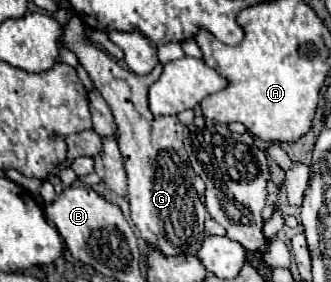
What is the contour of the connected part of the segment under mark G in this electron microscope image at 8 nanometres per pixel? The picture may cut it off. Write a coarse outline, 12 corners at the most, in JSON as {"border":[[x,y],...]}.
{"border":[[73,16],[63,44],[115,116],[141,240],[195,256],[205,204],[177,116]]}

